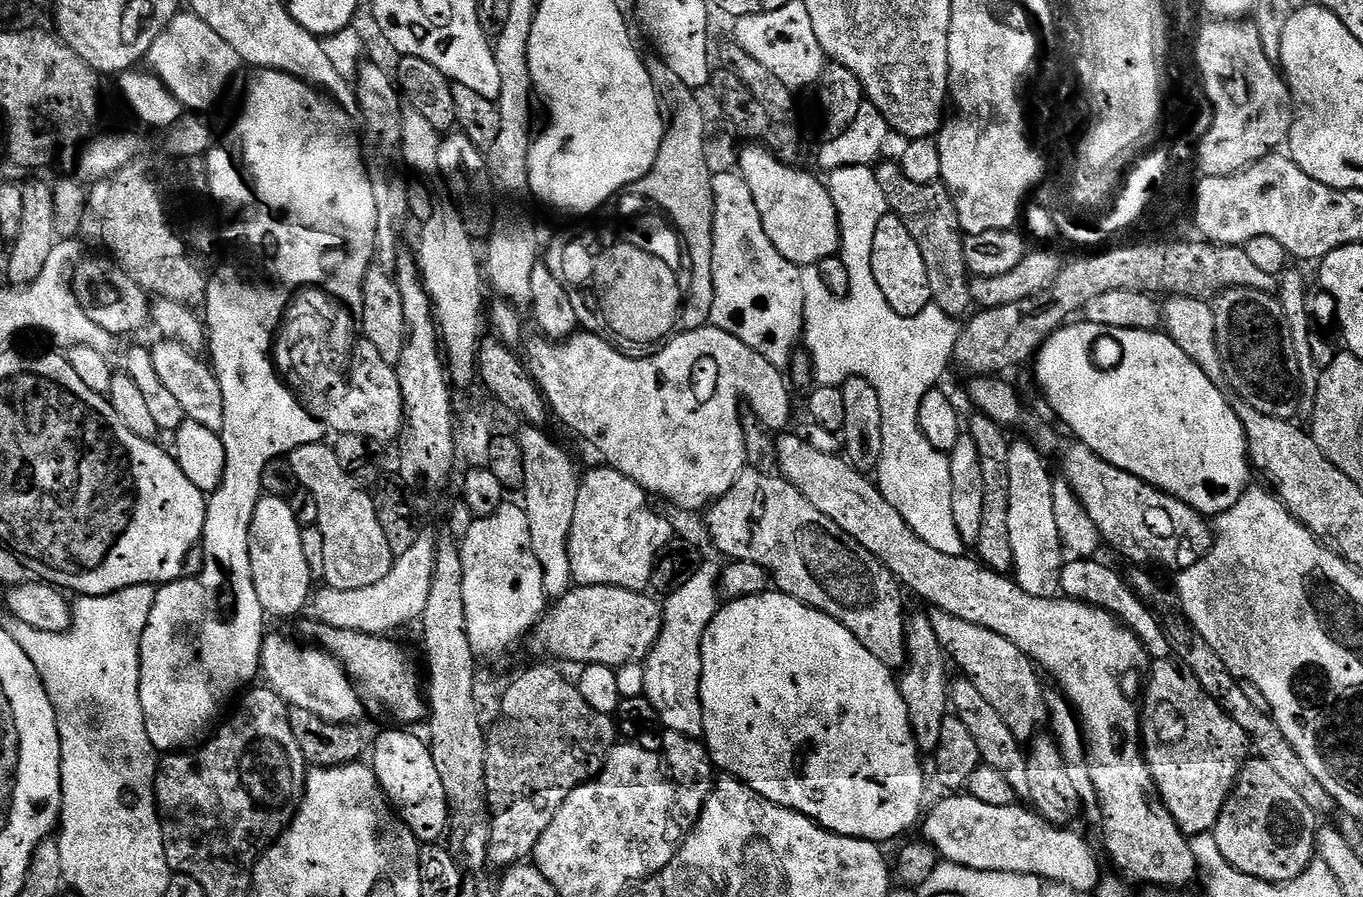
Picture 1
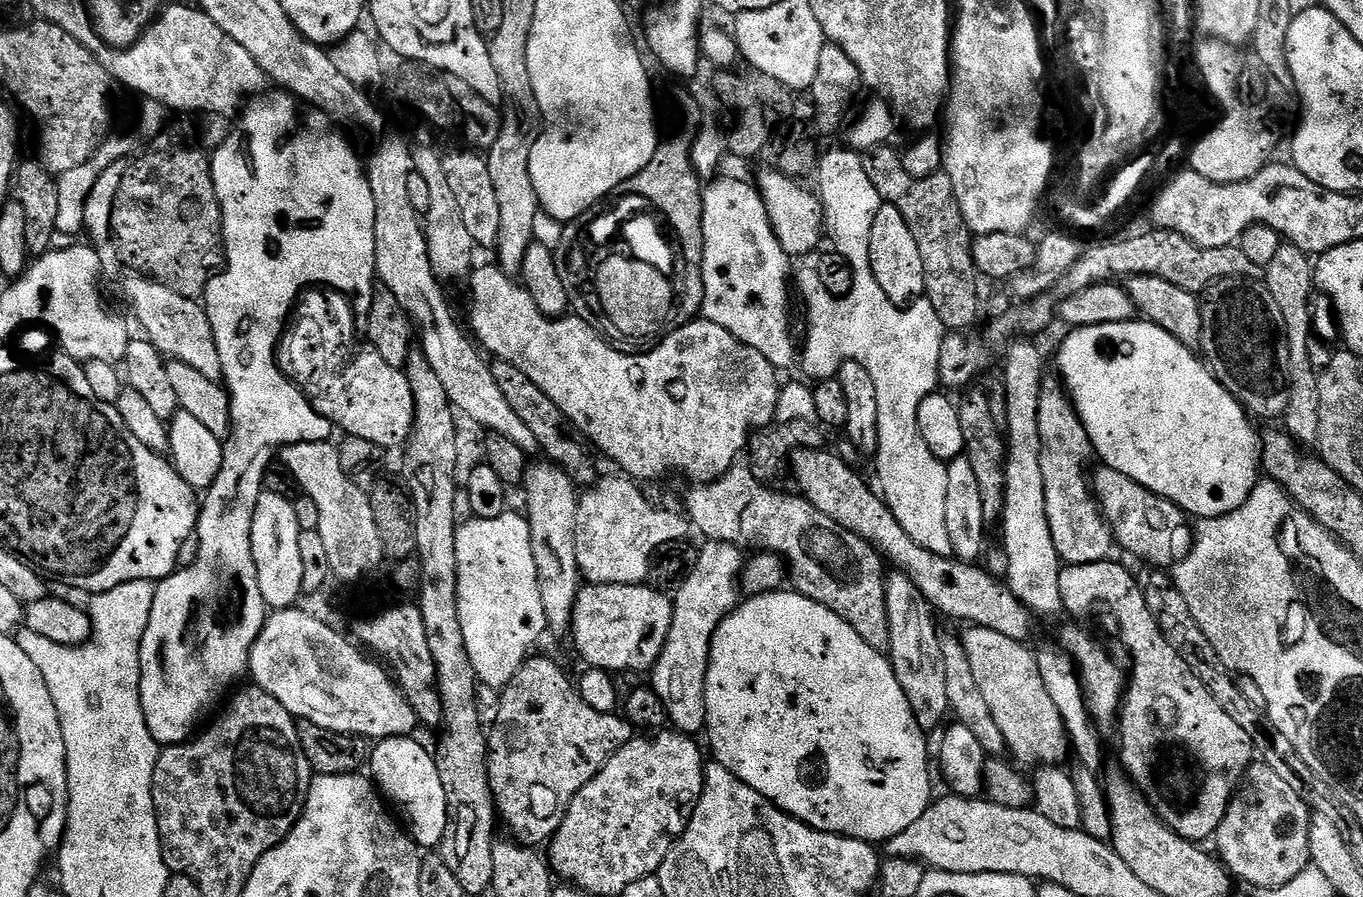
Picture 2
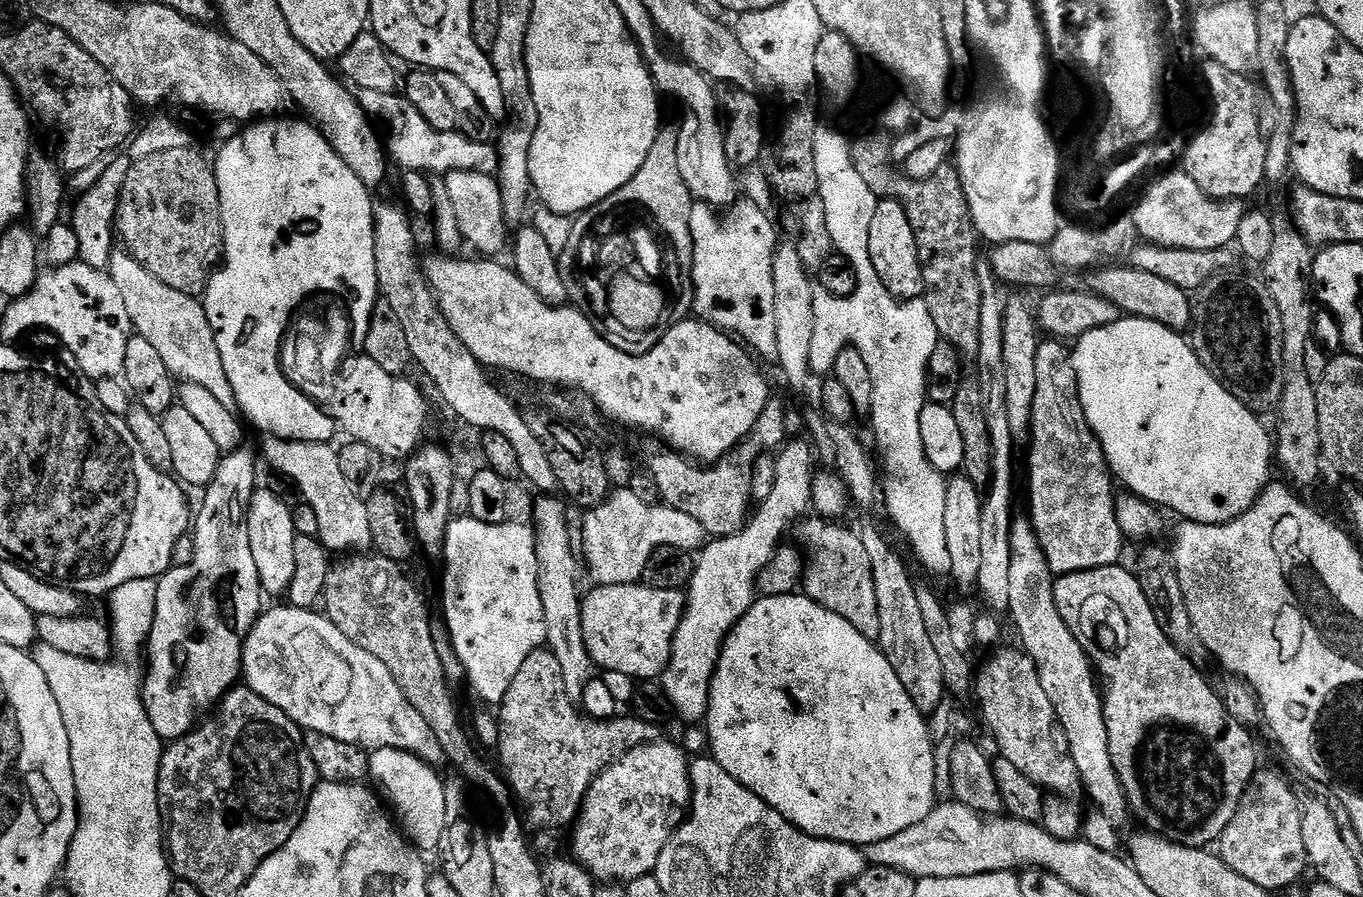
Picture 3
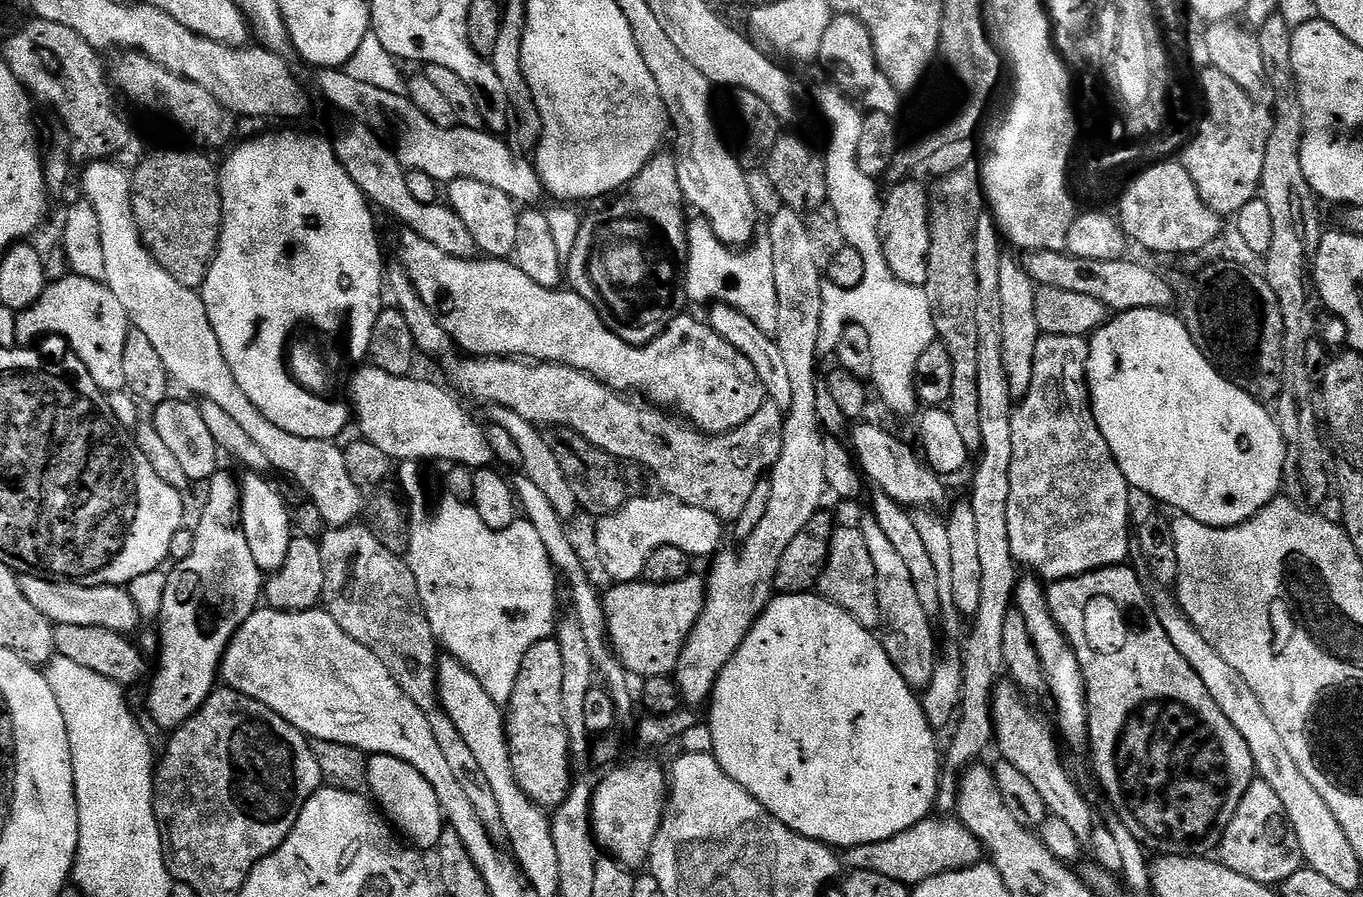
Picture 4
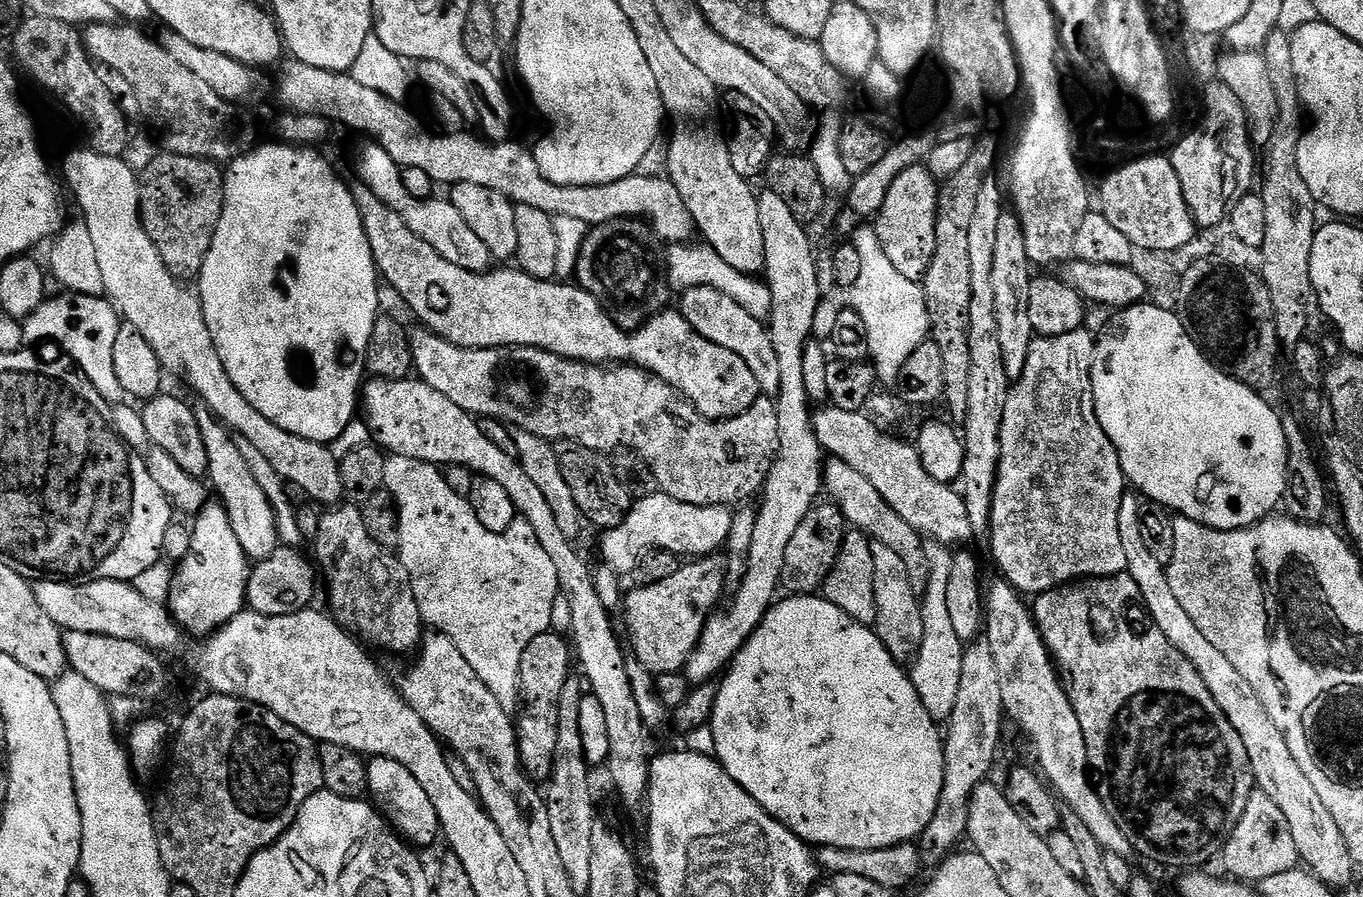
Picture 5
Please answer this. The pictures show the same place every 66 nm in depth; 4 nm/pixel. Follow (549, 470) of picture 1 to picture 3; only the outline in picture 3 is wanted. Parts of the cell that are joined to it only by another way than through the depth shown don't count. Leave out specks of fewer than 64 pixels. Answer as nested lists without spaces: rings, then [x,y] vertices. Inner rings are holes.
[[[552,494],[541,495],[536,509],[532,512],[533,518],[536,519],[534,531],[540,575],[538,594],[542,598],[542,614],[546,614],[546,647],[554,654],[554,658],[558,658],[558,667],[562,670],[562,686],[566,686],[569,699],[580,702],[584,699],[586,686],[594,679],[594,665],[586,650],[586,638],[582,634],[582,591],[580,592],[579,580],[582,564],[574,547],[573,529],[572,532],[568,529],[565,501],[555,500],[556,498]]]

